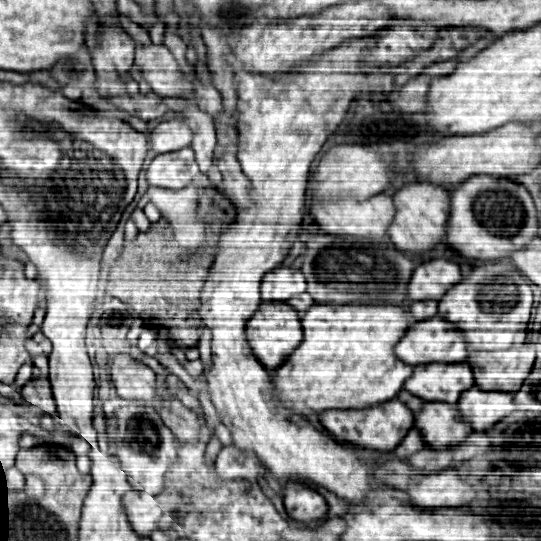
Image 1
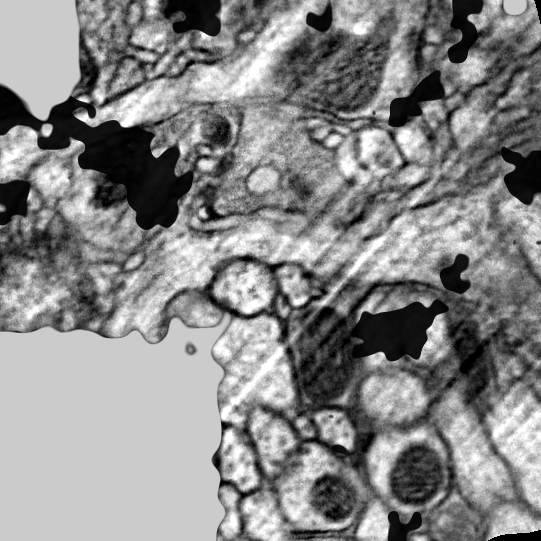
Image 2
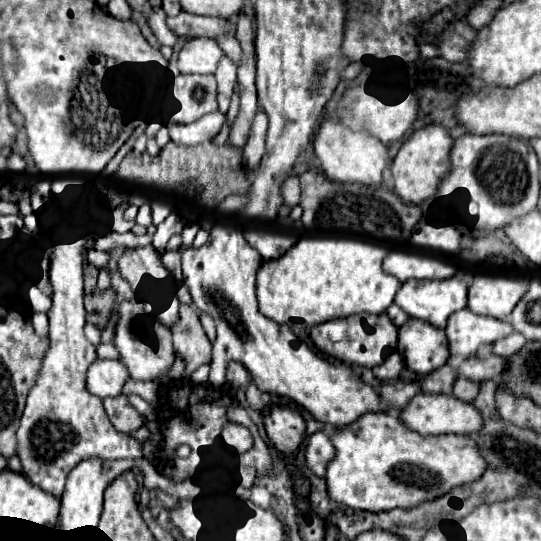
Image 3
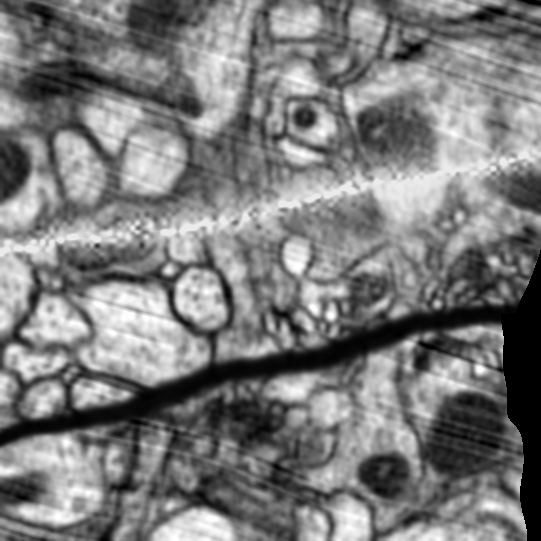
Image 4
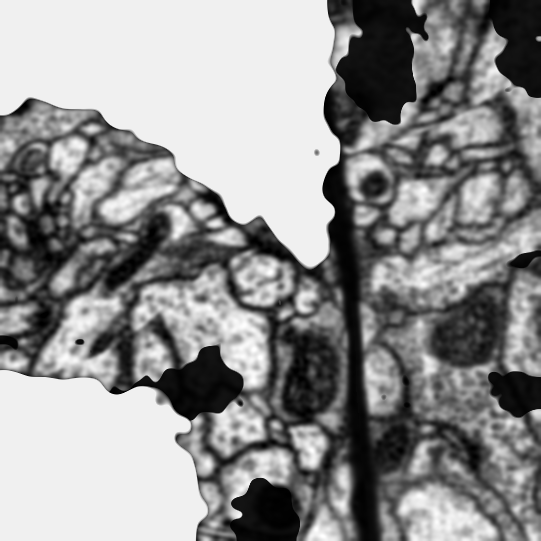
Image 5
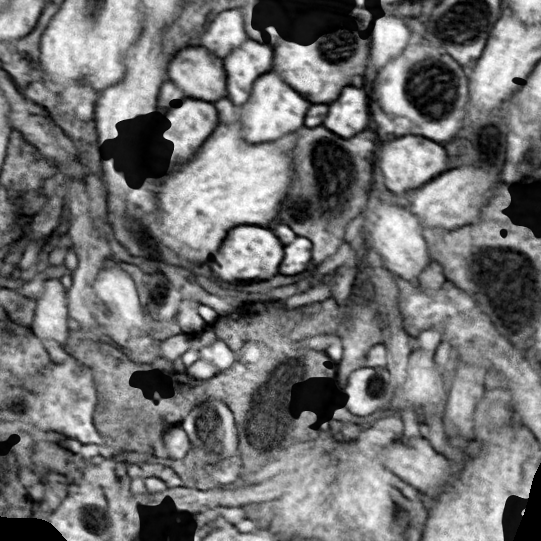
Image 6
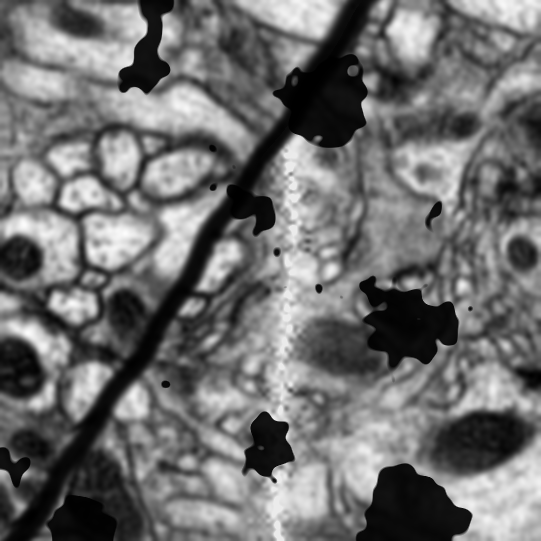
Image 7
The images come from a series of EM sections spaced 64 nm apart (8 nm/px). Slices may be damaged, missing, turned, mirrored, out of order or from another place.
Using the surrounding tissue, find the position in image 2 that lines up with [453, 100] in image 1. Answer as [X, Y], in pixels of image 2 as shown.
[514, 405]

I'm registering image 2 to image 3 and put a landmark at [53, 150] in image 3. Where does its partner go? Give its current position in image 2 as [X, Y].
[278, 45]

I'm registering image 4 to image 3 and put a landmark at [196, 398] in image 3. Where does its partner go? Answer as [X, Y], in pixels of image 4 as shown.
[246, 416]

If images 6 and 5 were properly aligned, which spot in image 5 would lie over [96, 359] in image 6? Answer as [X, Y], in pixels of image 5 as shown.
[127, 139]

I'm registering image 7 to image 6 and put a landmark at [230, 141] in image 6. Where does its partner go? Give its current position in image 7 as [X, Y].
[163, 221]

